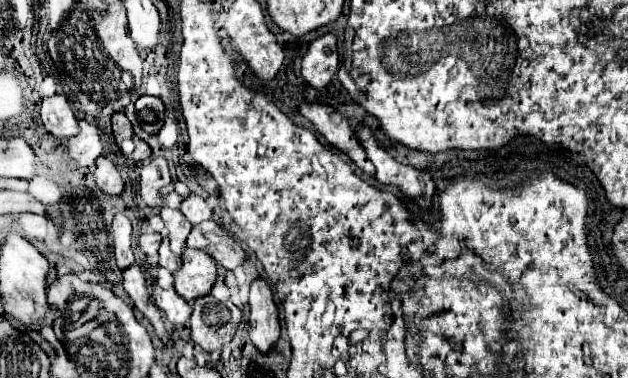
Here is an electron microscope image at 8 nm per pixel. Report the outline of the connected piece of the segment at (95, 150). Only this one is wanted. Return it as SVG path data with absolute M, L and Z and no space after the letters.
M80 120L80 132L68 140L68 152L80 166L94 166L96 158L102 154L98 128Z

